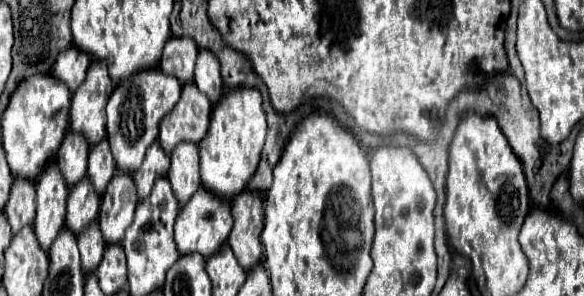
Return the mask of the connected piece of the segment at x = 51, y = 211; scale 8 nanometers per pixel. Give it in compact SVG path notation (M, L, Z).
M49 166L35 184L37 184L37 218L33 230L39 240L39 246L47 252L53 240L57 238L59 230L63 228L69 190L57 166Z

